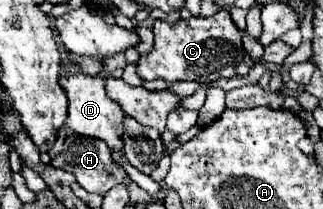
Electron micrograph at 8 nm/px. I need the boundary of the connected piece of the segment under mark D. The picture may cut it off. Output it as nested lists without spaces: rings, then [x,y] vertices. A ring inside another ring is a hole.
[[[125,51],[112,55],[105,60],[105,67],[100,77],[88,77],[84,73],[68,73],[68,75],[62,75],[60,77],[60,87],[64,89],[66,97],[68,97],[68,119],[66,119],[66,125],[78,133],[78,135],[84,135],[84,137],[96,137],[96,139],[102,139],[108,143],[110,149],[122,149],[124,143],[120,143],[120,135],[124,133],[122,129],[122,119],[124,119],[124,111],[122,107],[112,101],[106,91],[104,91],[104,79],[107,73],[113,72],[118,68],[124,68],[126,66]]]

